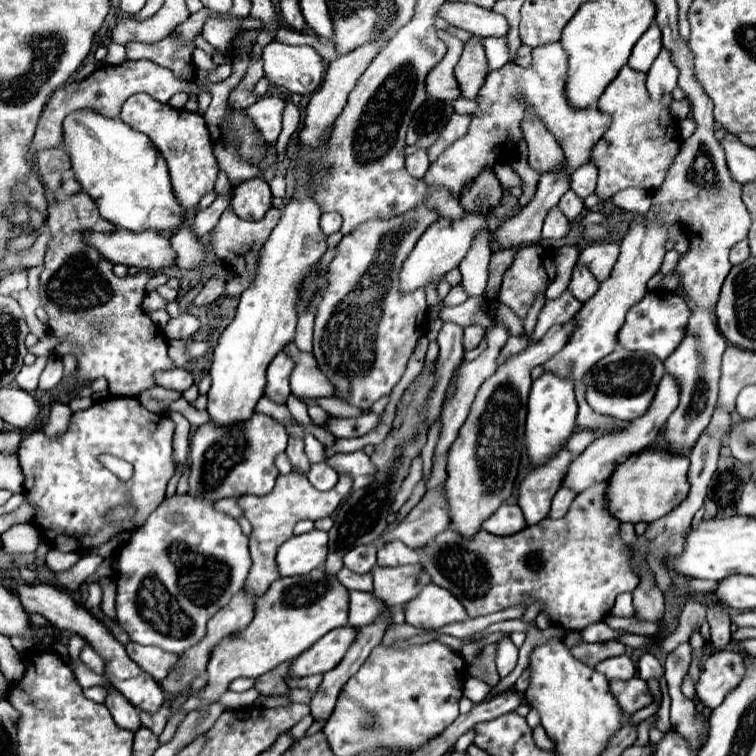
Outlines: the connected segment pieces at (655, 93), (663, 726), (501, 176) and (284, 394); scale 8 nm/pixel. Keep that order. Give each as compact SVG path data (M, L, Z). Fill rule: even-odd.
M663 47L647 73L647 89L649 89L651 97L659 99L659 97L671 93L677 87L677 77L679 77L679 73L671 59L671 53L669 53L669 49Z
M661 677L661 679L659 680L659 684L662 693L662 701L661 701L660 708L654 715L655 726L661 732L666 733L672 728L672 725L670 723L671 700L668 695L668 687L664 677Z
M499 163L499 165L493 167L493 173L497 175L497 179L501 181L501 185L503 185L505 189L515 187L515 185L521 185L521 179L519 179L519 175L511 169L511 165L503 165L503 163Z
M277 353L269 365L265 397L269 397L275 403L285 403L291 393L289 391L289 373L291 371L293 371L293 361L289 361L289 357L285 357L285 353Z

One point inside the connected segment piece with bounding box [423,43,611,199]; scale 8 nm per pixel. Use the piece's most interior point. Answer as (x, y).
(508, 94)

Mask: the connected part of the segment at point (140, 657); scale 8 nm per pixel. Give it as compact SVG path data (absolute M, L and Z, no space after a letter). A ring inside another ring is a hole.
M127 643L125 645L127 655L149 675L155 677L155 681L163 681L169 671L177 665L179 655L157 649L157 647L147 647L147 645L139 645L139 643Z

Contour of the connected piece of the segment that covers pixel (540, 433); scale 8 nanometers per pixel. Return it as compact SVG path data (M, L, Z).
M543 371L543 375L533 381L527 413L527 453L533 465L543 465L557 453L557 449L565 445L575 431L575 417L577 401L573 393L573 381L551 371Z

